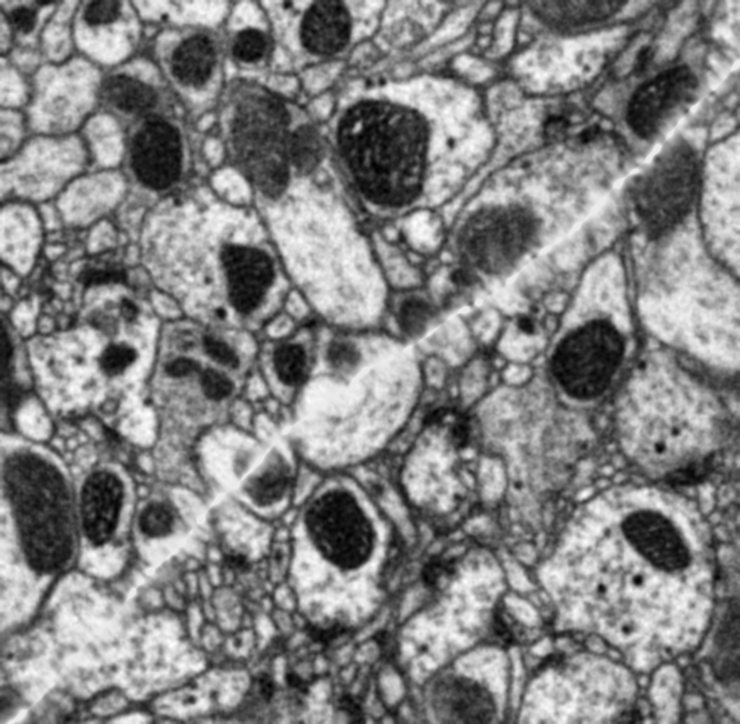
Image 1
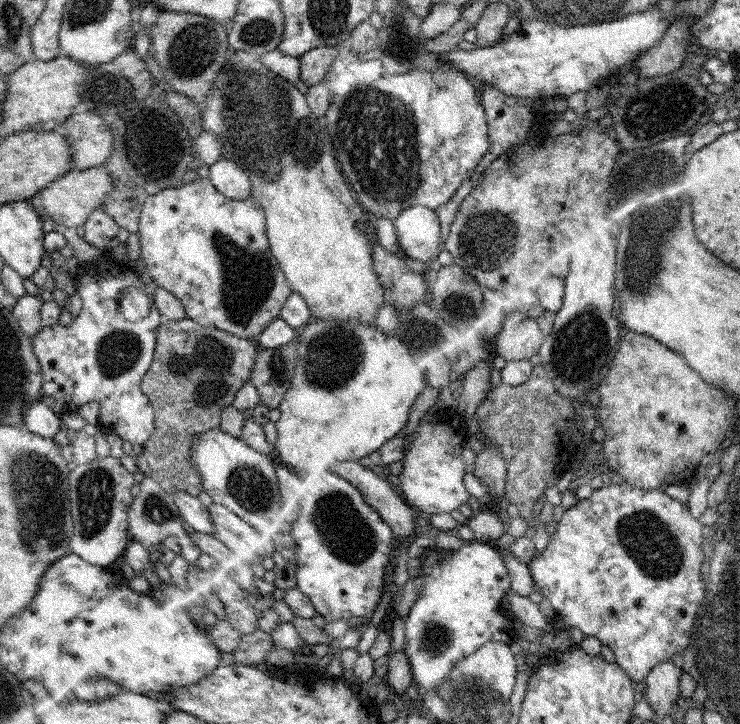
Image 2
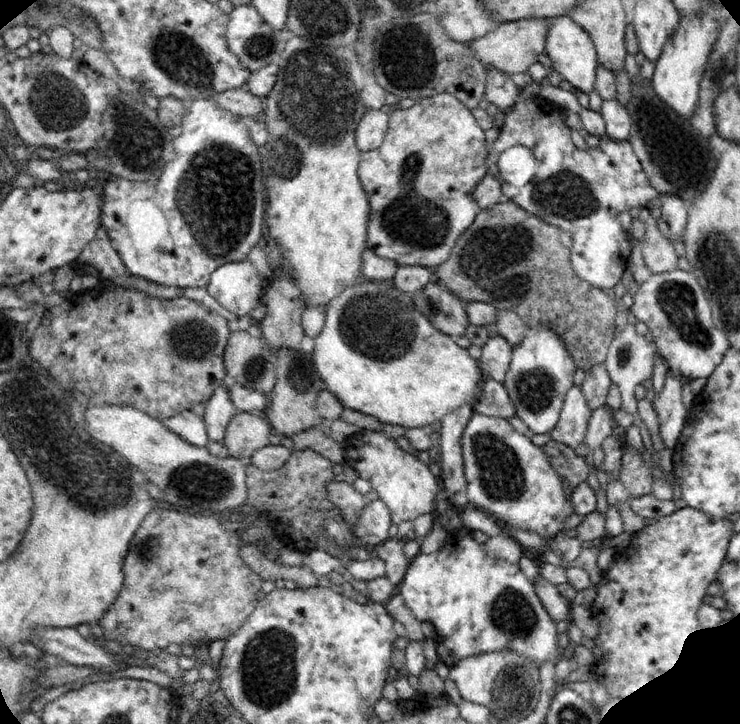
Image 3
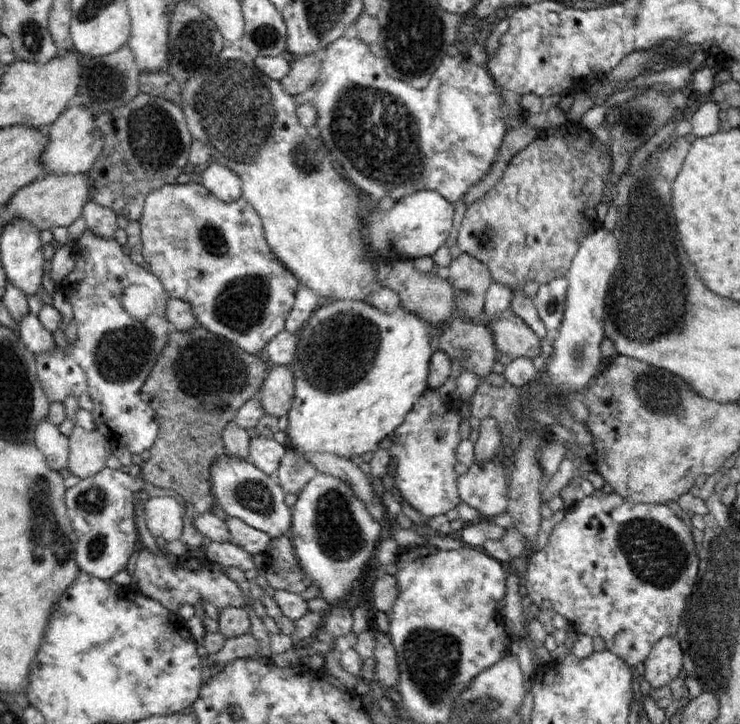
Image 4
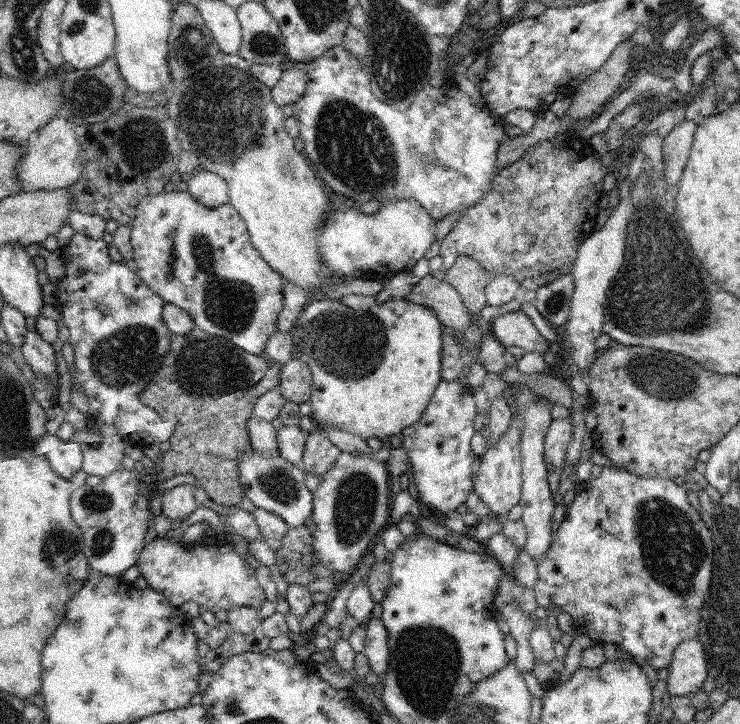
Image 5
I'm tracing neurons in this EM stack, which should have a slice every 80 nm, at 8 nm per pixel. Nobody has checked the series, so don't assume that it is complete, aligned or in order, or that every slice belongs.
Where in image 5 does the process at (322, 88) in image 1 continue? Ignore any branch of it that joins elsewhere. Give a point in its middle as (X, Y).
(294, 78)

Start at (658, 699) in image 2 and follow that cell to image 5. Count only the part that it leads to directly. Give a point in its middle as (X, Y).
(688, 673)

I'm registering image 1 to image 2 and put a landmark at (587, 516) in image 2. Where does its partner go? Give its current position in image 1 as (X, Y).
(590, 514)

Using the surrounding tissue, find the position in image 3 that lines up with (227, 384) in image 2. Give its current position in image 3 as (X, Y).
(485, 285)

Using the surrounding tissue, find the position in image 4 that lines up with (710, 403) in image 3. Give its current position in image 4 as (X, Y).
(120, 602)

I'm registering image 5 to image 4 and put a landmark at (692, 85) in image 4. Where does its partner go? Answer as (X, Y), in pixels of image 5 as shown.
(693, 67)

